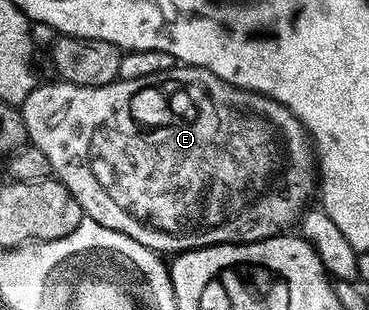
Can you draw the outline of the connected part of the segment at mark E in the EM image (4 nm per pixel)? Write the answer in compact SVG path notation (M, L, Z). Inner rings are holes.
M179 69L162 71L160 74L148 75L142 79L117 80L106 84L102 88L86 88L78 84L70 84L59 80L51 80L45 84L37 85L36 89L30 92L30 96L22 104L24 116L24 127L28 129L28 137L31 145L42 148L46 160L52 162L52 173L78 200L85 218L94 220L102 224L102 228L114 228L114 232L122 232L129 243L142 244L155 252L183 252L185 250L198 250L201 246L222 246L225 244L239 244L242 242L260 242L263 238L275 238L285 228L292 228L297 225L298 219L305 210L309 209L311 200L318 190L318 170L316 156L308 133L301 122L294 117L293 113L287 110L281 102L274 101L273 98L266 97L264 94L256 94L249 90L238 89L231 86L228 82L223 82L220 78L212 78L207 86L200 78L191 78L188 74L179 74ZM98 130L114 130L120 134L120 138L140 138L142 132L158 132L158 136L152 136L152 140L160 140L160 170L152 162L152 172L150 164L146 166L146 210L120 210L115 206L110 196L105 196L94 190L90 181L91 175L88 174L92 162L90 162L90 148L88 148L88 138L96 134Z

